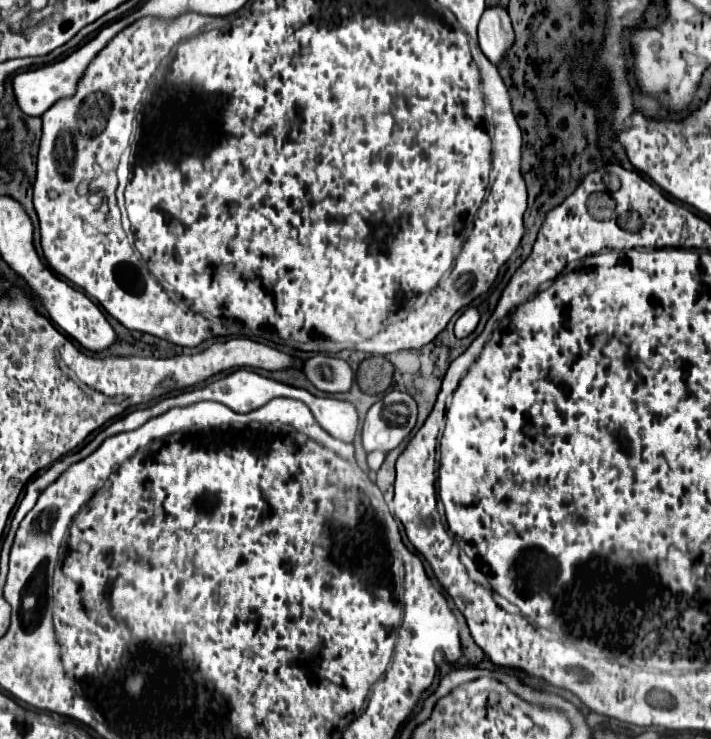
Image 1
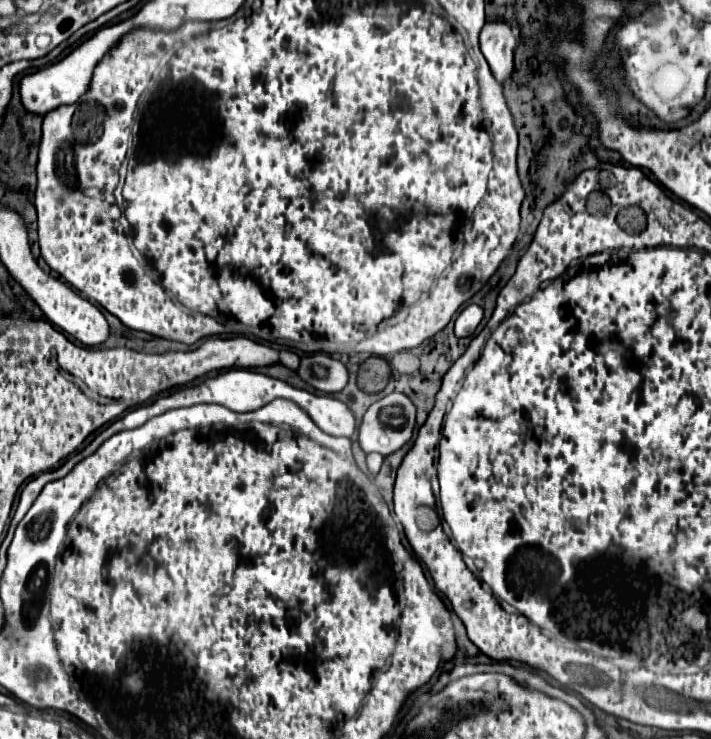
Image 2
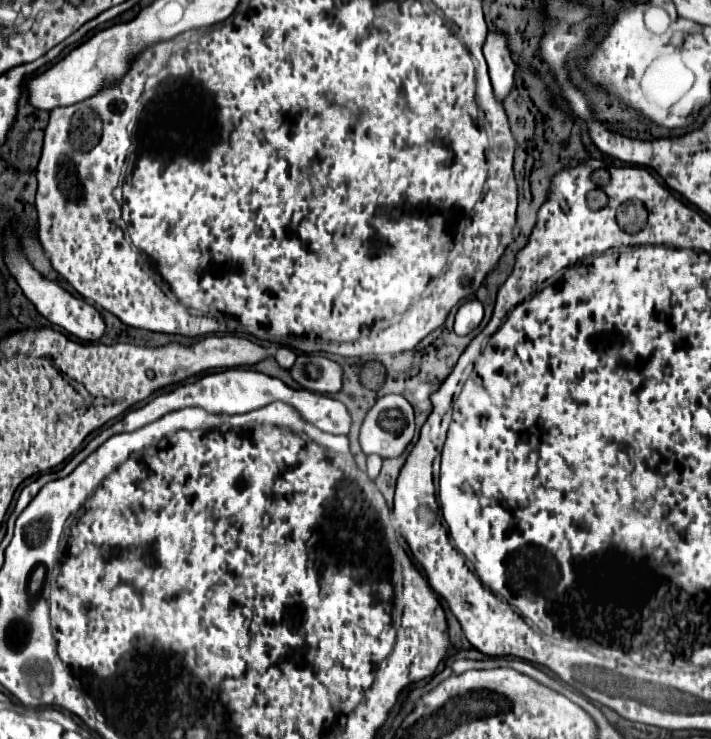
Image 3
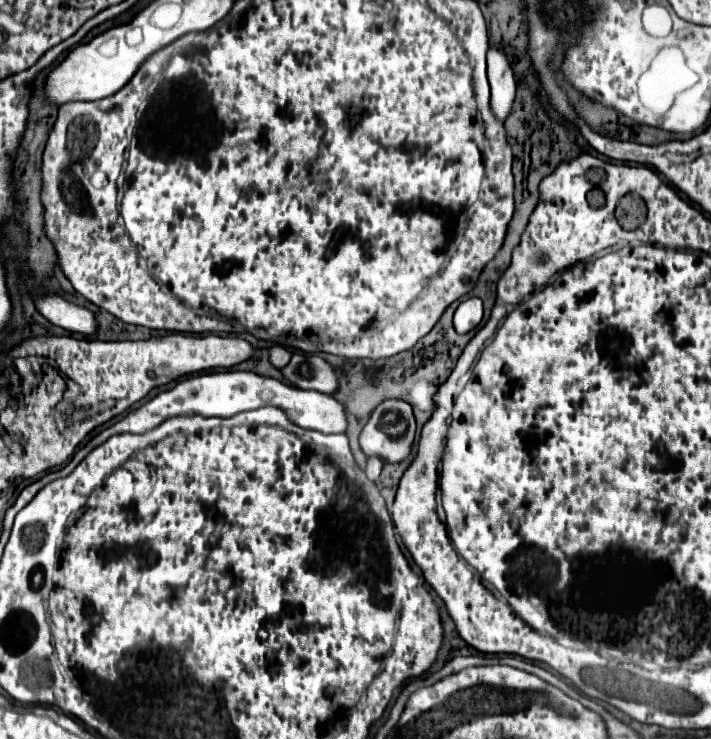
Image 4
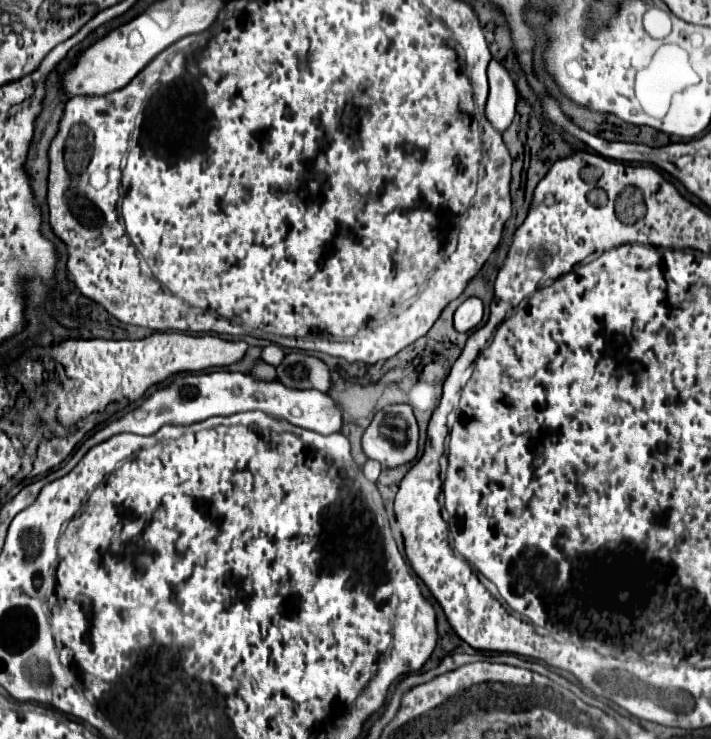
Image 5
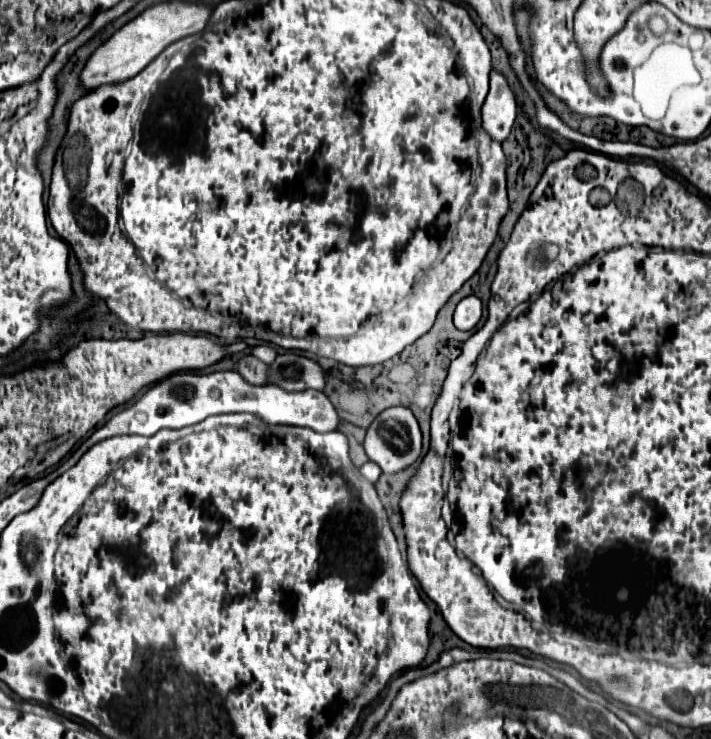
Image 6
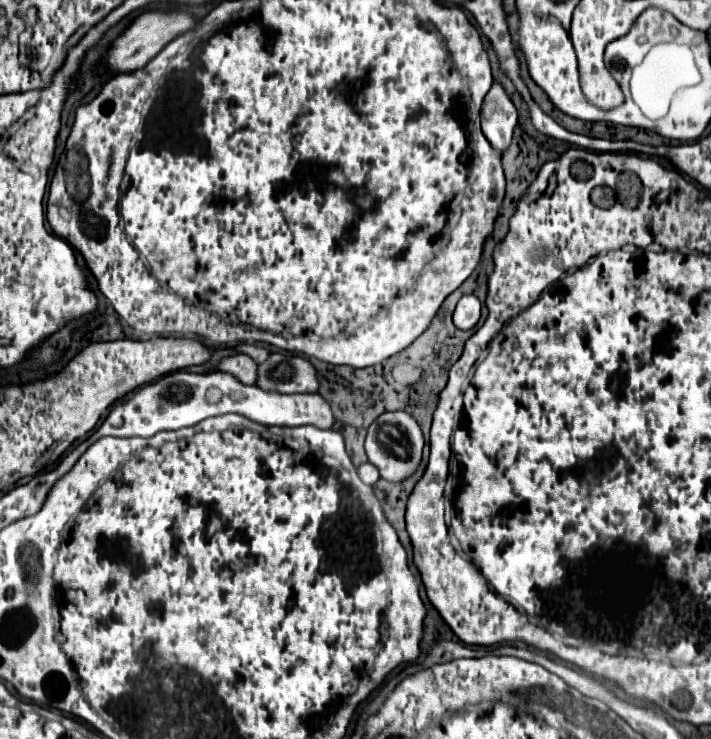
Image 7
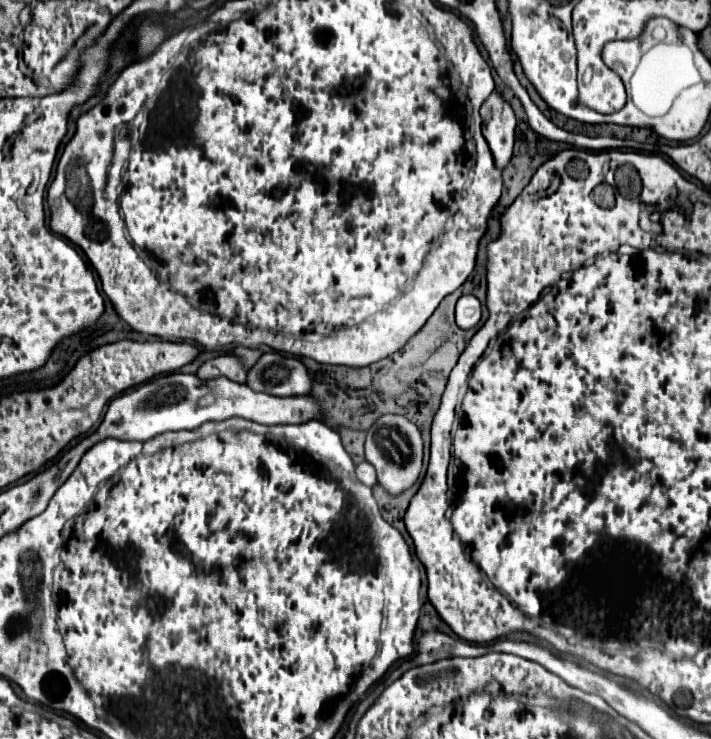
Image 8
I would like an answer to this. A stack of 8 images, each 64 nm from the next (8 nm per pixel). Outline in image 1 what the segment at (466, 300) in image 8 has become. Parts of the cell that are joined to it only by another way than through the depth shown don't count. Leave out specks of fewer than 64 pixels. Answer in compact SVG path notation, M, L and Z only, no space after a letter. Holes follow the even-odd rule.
M474 306L466 308L462 312L462 316L456 320L456 326L454 326L456 338L464 338L464 336L472 334L476 330L476 326L478 326L478 320L480 320L480 312Z

